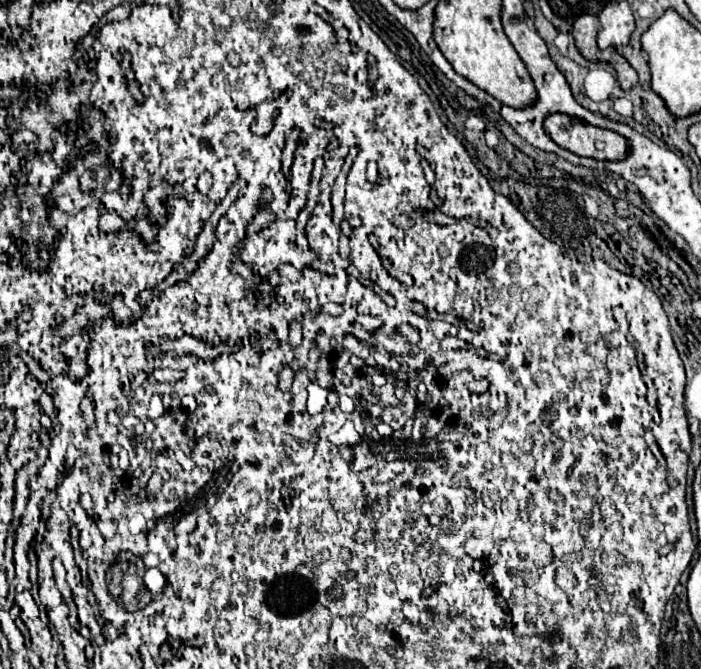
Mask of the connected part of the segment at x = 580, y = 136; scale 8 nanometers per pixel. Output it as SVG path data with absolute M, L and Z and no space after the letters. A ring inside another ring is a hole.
M550 115L544 123L546 133L564 149L600 161L622 161L630 153L628 141L610 129L588 125L570 115Z

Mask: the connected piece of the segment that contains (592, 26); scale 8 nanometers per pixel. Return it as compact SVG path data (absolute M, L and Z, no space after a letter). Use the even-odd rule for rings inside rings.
M580 15L573 23L572 35L578 51L588 61L602 61L604 53L598 49L596 33L600 31L600 21L596 15Z

